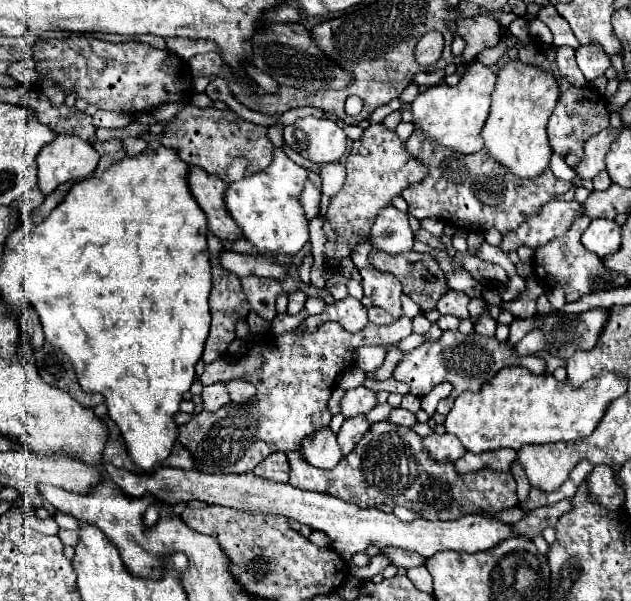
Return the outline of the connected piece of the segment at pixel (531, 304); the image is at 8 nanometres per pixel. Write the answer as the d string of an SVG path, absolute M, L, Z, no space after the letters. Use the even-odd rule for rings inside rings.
M529 282L527 288L525 288L525 292L523 292L519 298L515 298L515 300L511 300L511 302L503 302L501 308L507 310L507 312L511 312L515 318L533 318L533 316L537 314L537 310L535 310L535 300L537 300L537 296L539 296L541 292L543 292L541 284Z

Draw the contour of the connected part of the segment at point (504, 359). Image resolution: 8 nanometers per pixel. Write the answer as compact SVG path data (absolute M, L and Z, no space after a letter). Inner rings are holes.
M447 330L447 332L443 332L443 336L439 340L423 342L415 350L405 352L403 360L397 364L397 368L393 372L393 378L409 384L411 394L415 394L415 396L429 394L439 382L451 382L453 384L451 396L457 398L465 390L479 392L483 382L487 382L501 368L507 368L507 366L523 366L533 374L545 372L545 360L543 358L537 358L537 356L519 358L507 342L497 342L495 338L485 338L485 336L479 336L477 332L463 336L459 330L457 332Z

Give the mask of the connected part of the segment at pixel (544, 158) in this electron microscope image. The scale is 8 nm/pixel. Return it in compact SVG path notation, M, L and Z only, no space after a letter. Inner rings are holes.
M519 60L505 64L497 74L497 84L491 94L491 112L481 130L481 138L485 142L483 150L519 178L537 178L543 174L553 154L545 126L557 104L557 98L559 88L551 74Z

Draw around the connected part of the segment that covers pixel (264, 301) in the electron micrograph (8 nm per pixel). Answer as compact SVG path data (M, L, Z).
M291 272L283 280L249 276L249 278L241 280L241 286L243 286L243 292L247 296L247 302L249 302L251 310L257 312L263 320L271 322L277 316L277 312L275 312L275 298L279 294L295 292L299 288L299 280Z

